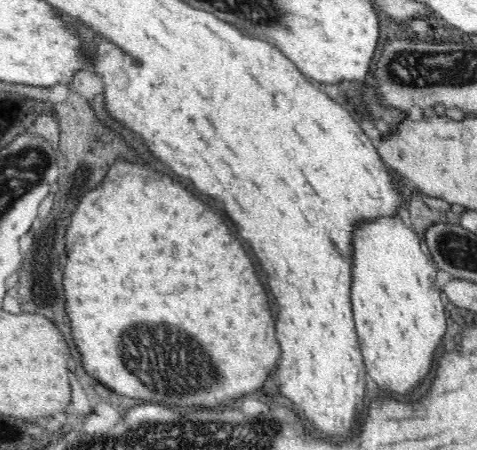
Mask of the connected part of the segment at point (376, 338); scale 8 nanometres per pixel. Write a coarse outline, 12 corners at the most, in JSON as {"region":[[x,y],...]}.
{"region":[[402,218],[354,234],[368,376],[414,392],[444,346],[446,300]]}

